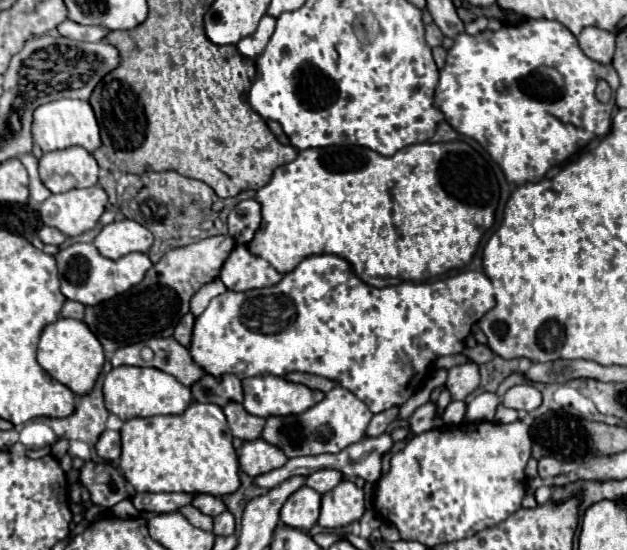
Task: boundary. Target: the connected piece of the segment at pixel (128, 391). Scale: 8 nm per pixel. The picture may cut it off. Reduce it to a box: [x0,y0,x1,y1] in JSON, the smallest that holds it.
[104,366,192,420]

